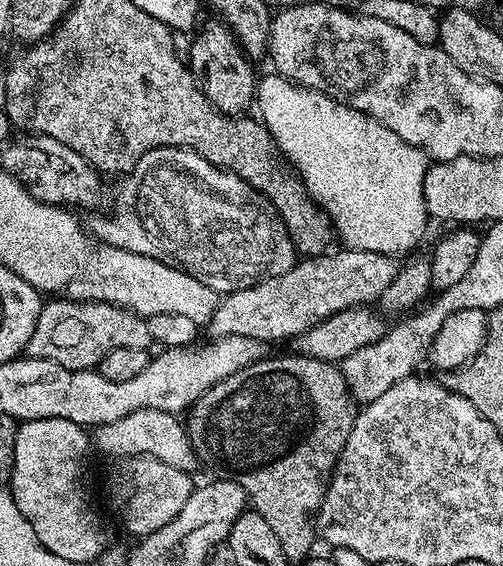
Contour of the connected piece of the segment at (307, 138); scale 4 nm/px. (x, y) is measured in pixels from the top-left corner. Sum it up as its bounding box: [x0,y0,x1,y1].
[254,72,430,256]

